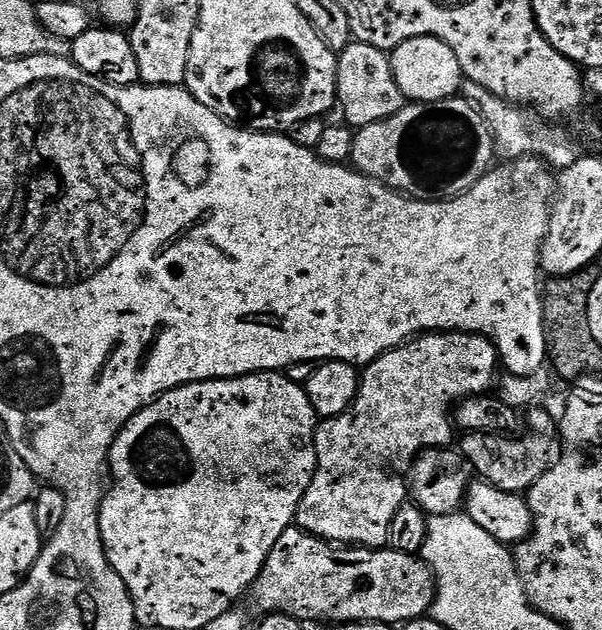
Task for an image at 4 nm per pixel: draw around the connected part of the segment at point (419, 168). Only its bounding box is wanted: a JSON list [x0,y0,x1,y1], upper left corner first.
[352,95,495,201]

